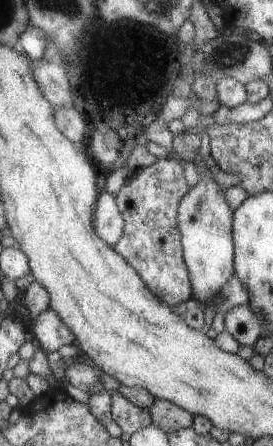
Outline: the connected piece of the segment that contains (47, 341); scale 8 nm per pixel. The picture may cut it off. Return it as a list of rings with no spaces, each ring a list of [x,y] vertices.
[[[52,308],[36,317],[32,325],[35,340],[46,353],[60,350],[62,346],[75,344],[76,336]]]

